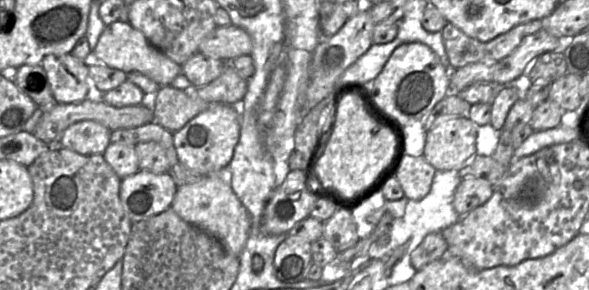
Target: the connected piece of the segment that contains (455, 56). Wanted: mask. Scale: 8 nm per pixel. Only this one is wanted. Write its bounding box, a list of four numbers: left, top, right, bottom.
[442,20,542,70]

